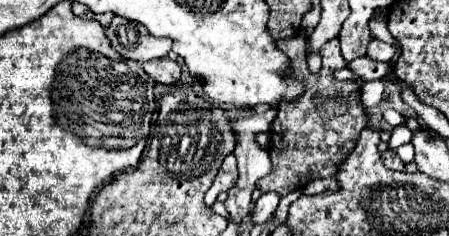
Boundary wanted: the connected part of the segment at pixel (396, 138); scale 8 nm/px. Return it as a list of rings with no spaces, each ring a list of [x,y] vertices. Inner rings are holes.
[[[402,123],[402,125],[394,127],[394,133],[391,134],[391,138],[388,141],[389,149],[395,150],[400,147],[400,145],[404,145],[404,143],[410,143],[411,140],[412,131],[408,129],[406,123]]]

